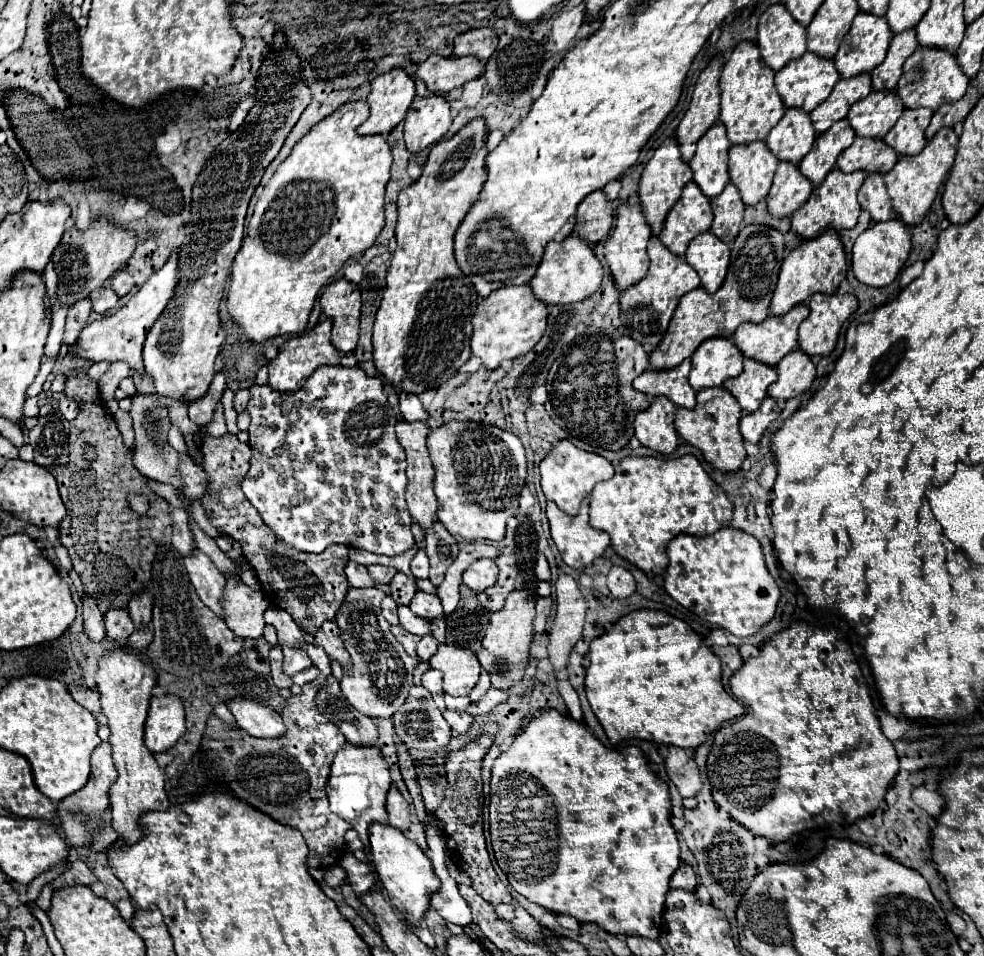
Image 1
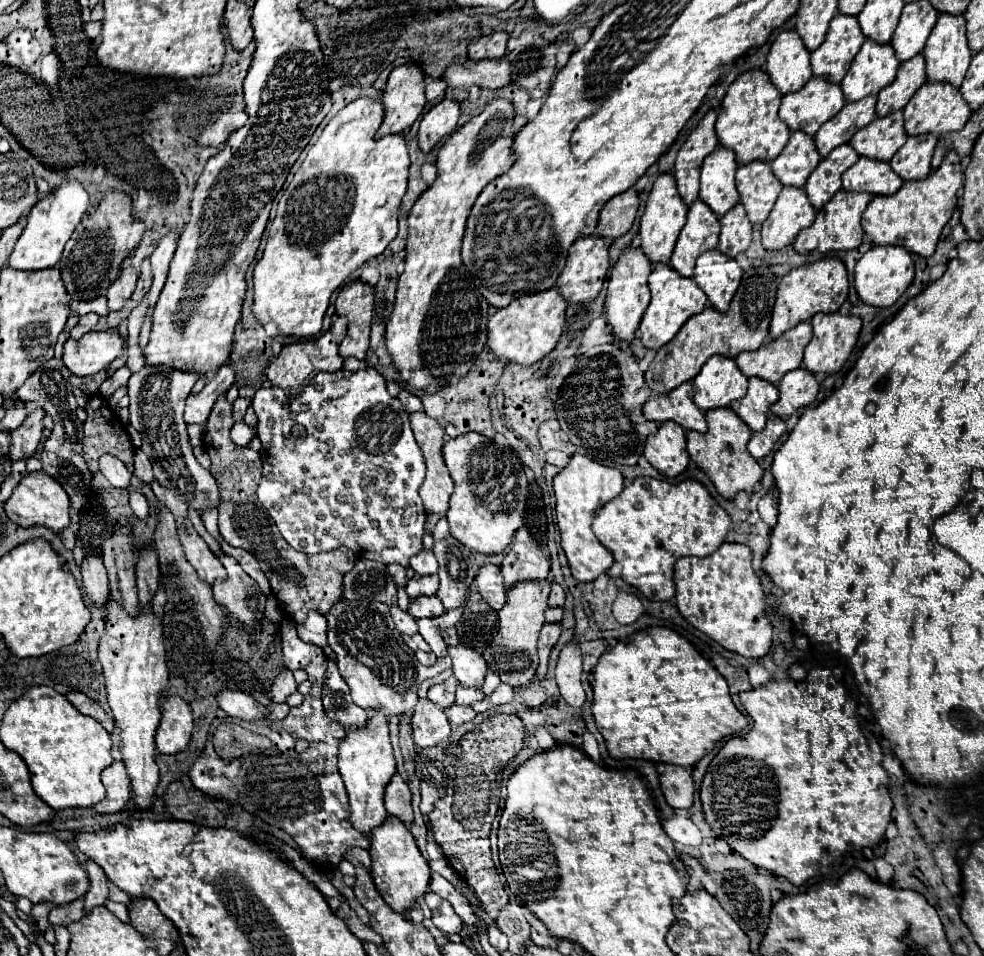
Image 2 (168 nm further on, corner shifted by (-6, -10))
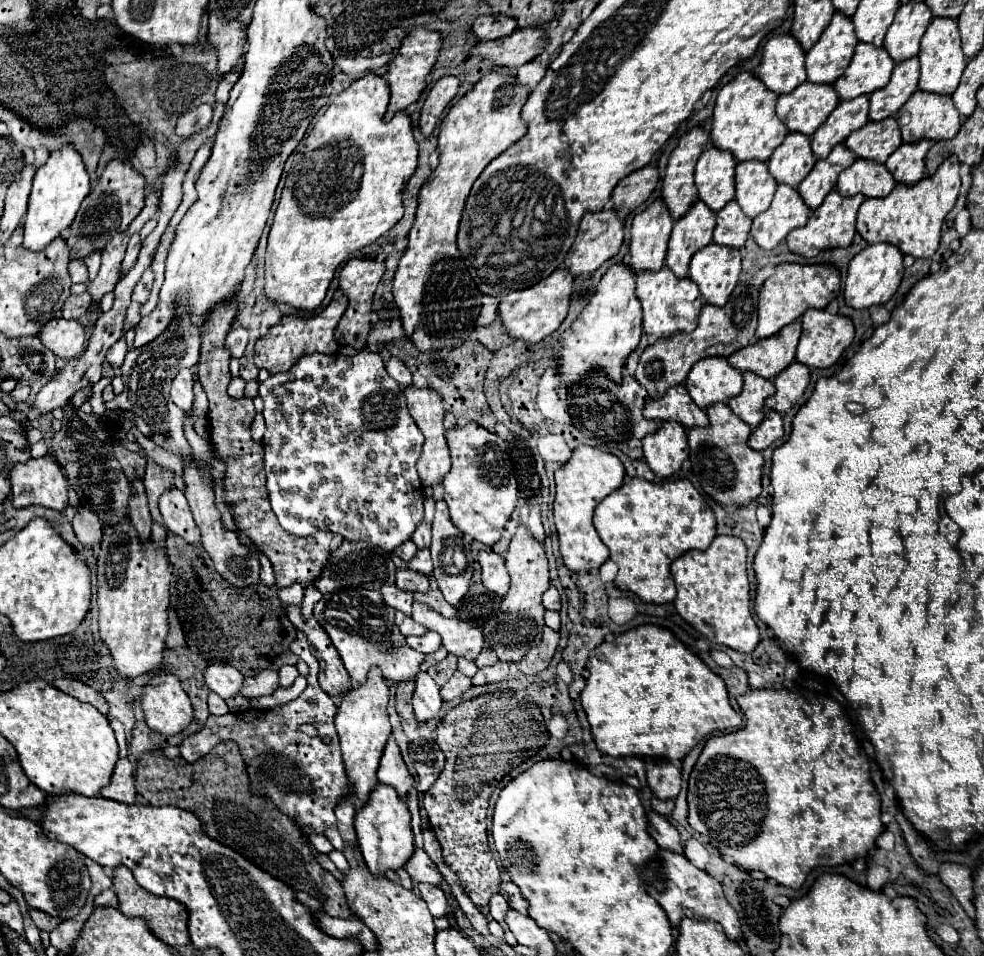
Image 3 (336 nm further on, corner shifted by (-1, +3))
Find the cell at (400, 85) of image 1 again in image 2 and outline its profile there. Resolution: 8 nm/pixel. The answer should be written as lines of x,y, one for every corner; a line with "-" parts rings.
404,64
394,68
382,94
384,120
376,132
376,138
400,134
410,128
422,114
424,104
424,74
420,66

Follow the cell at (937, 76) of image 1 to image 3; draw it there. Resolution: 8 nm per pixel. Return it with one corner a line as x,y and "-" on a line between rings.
915,91
909,97
909,103
897,111
897,123
903,143
953,139
961,129
961,117
953,107
953,99
947,95
929,95
925,91

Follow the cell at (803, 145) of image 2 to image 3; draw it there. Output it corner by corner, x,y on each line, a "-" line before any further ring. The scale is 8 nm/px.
789,133
767,161
769,173
777,183
791,185
793,189
811,173
817,157
811,151
811,139
801,133

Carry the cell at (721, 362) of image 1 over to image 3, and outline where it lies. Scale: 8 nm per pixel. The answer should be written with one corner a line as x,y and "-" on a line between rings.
705,357
693,365
685,387
695,405
707,409
713,403
725,403
739,395
743,387
743,375
723,357

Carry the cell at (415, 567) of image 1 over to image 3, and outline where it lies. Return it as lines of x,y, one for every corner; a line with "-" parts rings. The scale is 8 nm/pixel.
421,521
413,533
413,543
421,549
421,547
429,547
431,545
431,523
429,521

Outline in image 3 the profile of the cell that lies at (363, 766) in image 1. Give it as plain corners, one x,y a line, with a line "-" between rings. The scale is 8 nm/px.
373,667
367,675
367,681
359,687
353,687
341,697
339,711
335,715
335,727
341,741
343,761
349,779
355,785
357,797
365,803
371,789
379,783
377,781
377,767
383,755
383,747
391,735
391,723
387,715
387,703
389,703
389,685
385,677
381,675
379,667

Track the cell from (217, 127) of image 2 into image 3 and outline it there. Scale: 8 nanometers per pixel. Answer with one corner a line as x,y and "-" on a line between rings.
199,105
185,115
179,117
177,121
177,135
179,137
189,137
209,125
209,119
213,117
213,107
211,105

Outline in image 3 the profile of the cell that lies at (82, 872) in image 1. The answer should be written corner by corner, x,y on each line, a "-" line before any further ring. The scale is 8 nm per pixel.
29,911
29,915
31,915
31,919
33,919
33,923
35,923
35,927
39,929
39,931
47,931
47,933
51,933
59,923
57,923
57,919
49,919
49,915
41,915
41,911

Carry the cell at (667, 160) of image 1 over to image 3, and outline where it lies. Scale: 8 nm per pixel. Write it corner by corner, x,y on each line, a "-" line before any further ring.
657,199
647,211
633,219
629,267
635,273
659,271
665,265
671,227
671,215
661,199

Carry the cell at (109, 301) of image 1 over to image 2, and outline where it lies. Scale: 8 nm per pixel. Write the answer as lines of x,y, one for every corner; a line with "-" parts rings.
124,266
122,276
106,292
110,312
116,312
116,310
124,308
124,304
130,300
132,292
134,292
136,280
138,280
138,272
132,266

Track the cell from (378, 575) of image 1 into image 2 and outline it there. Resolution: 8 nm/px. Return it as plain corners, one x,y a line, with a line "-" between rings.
390,564
390,566
388,566
388,572
390,572
396,588
406,586
406,582
412,580
412,576
414,576
414,570
412,570
410,566
408,566
408,568
402,568
400,564

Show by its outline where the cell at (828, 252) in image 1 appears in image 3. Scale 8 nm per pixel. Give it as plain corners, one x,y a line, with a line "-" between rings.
781,263
775,273
759,289
759,325
755,331
757,339
767,339
781,331
785,325
797,321
809,307
825,309
829,301
837,297
841,287
839,271
831,265
795,265

